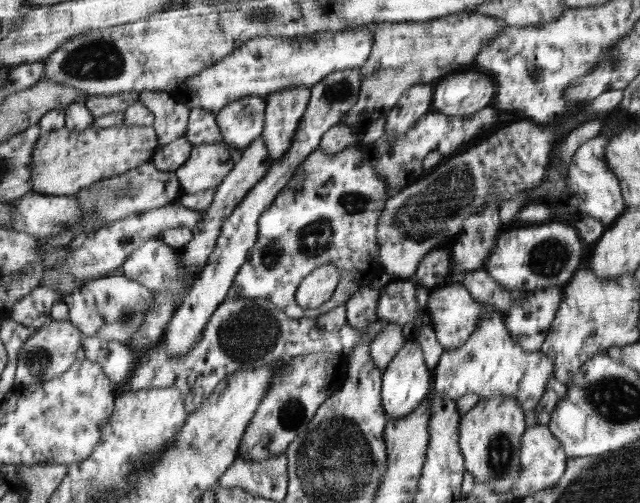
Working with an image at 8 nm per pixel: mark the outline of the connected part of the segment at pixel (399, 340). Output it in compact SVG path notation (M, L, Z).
M385 319L384 323L387 323L386 327L370 343L370 357L380 373L385 373L390 360L397 355L407 339L402 333L403 325L389 323Z

